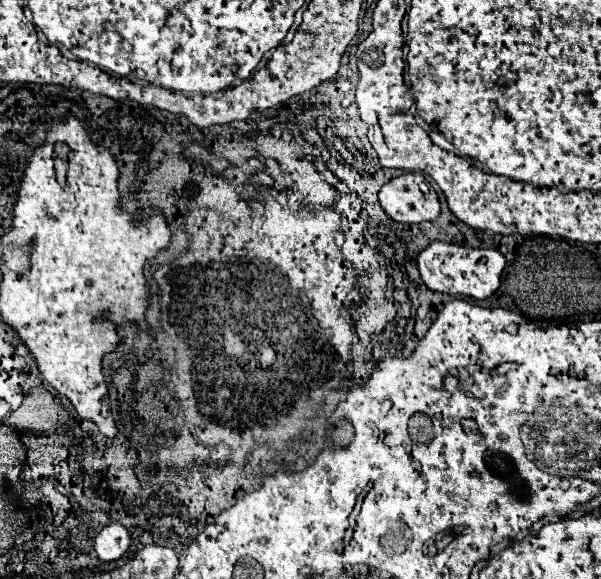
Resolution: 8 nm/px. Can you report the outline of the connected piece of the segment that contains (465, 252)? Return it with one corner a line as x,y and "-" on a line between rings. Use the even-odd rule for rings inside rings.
433,242
419,254
417,264
419,264
421,278
429,290
451,294
451,296
467,296
473,300
485,300
501,284
505,258
499,250
465,248
447,242

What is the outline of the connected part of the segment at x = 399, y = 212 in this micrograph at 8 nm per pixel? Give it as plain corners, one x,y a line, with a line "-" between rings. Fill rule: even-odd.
403,174
379,190
379,202
395,222
433,222
439,218
439,198
421,174

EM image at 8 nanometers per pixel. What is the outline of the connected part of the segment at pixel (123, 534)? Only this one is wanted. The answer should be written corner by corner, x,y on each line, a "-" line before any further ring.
113,522
105,526
97,536
95,536
95,552
101,562
113,562
119,560
131,544
129,532
119,524

